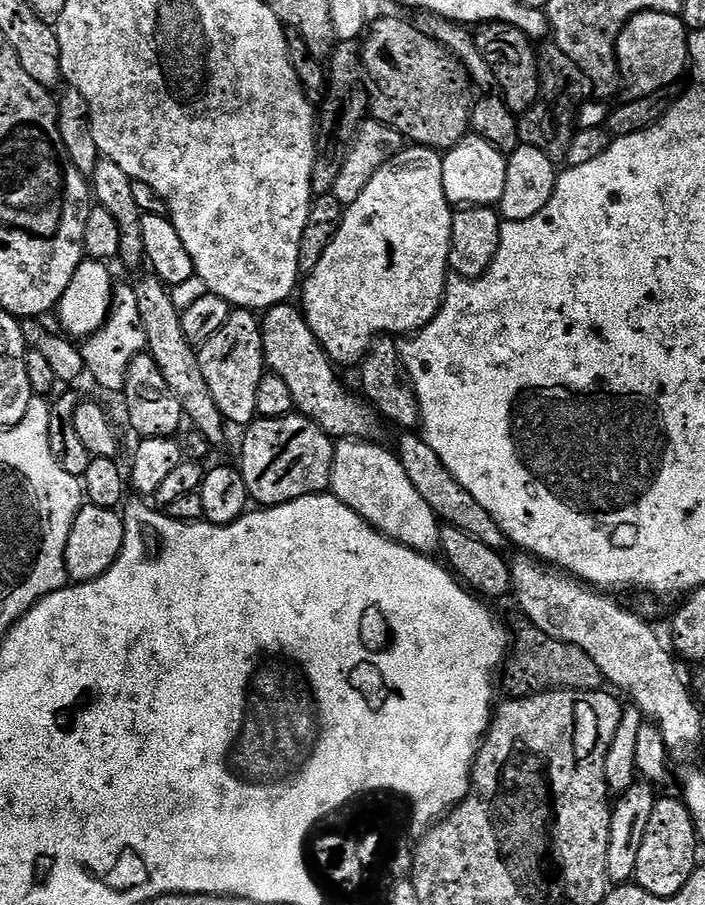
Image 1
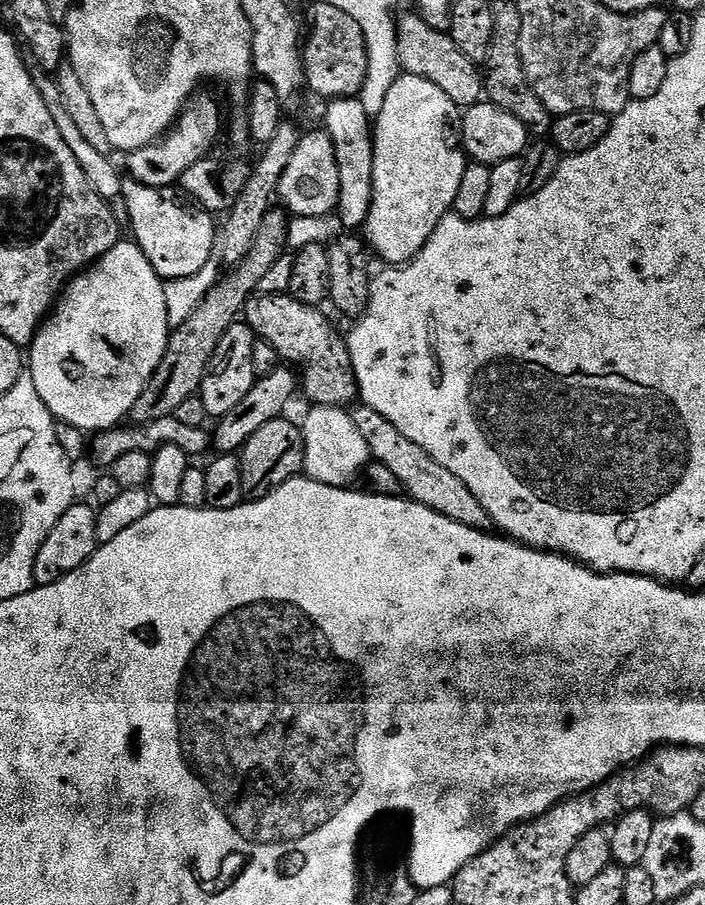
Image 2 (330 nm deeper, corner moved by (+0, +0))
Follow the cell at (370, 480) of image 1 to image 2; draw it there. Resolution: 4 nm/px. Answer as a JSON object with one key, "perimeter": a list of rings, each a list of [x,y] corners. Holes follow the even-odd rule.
{"perimeter":[[[325,404],[309,407],[308,417],[302,420],[304,433],[304,472],[309,480],[317,480],[335,488],[351,485],[356,475],[367,469],[373,455],[368,449],[362,430],[352,421],[351,411]]]}

